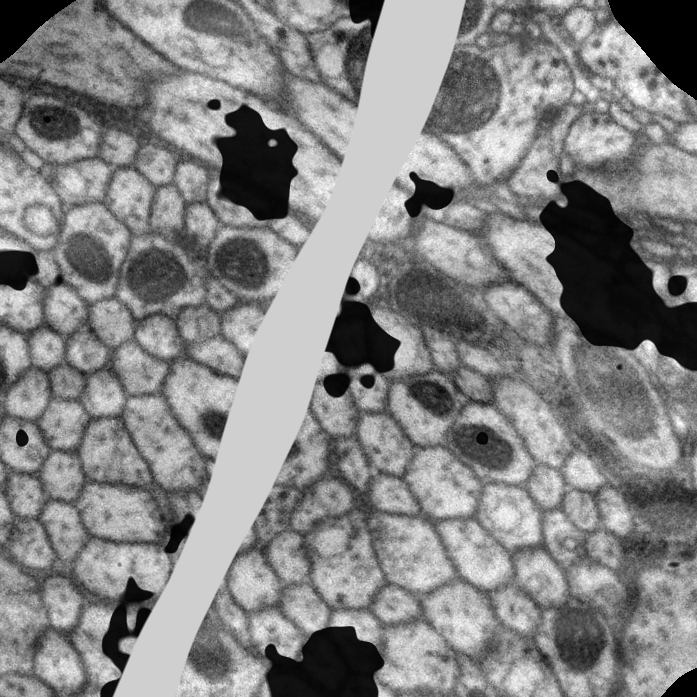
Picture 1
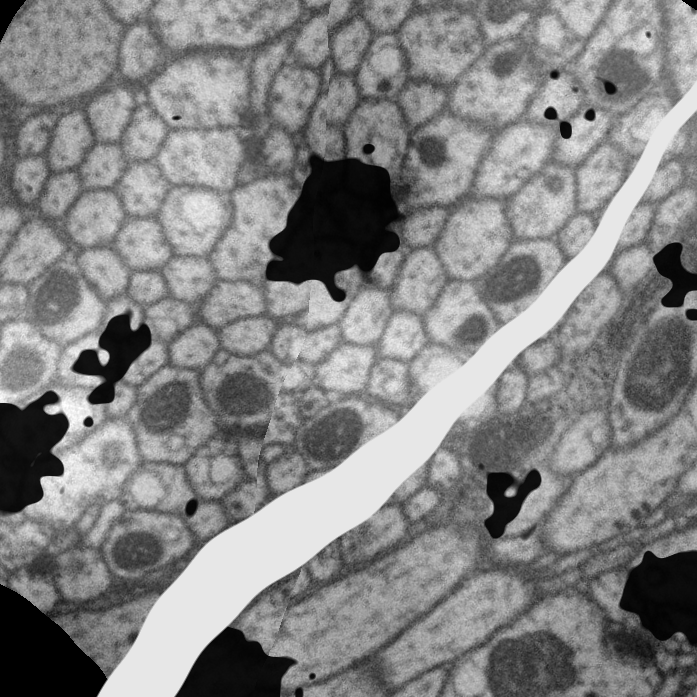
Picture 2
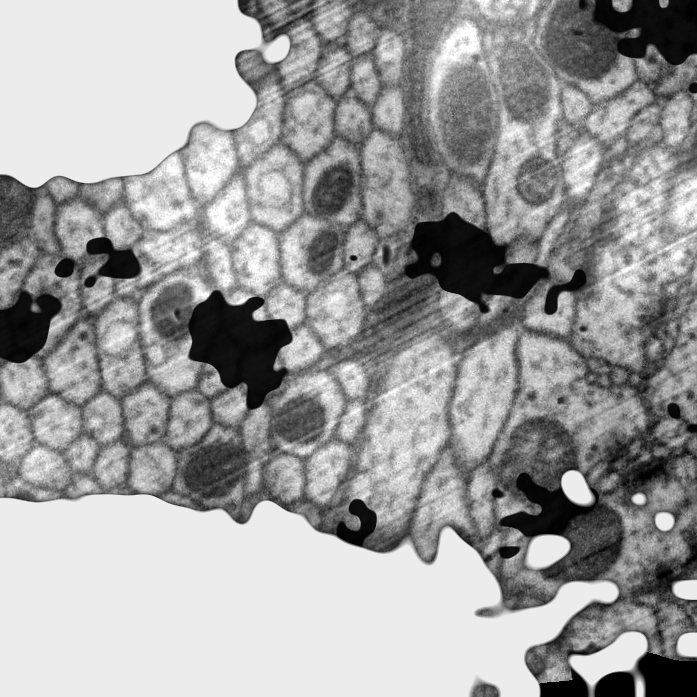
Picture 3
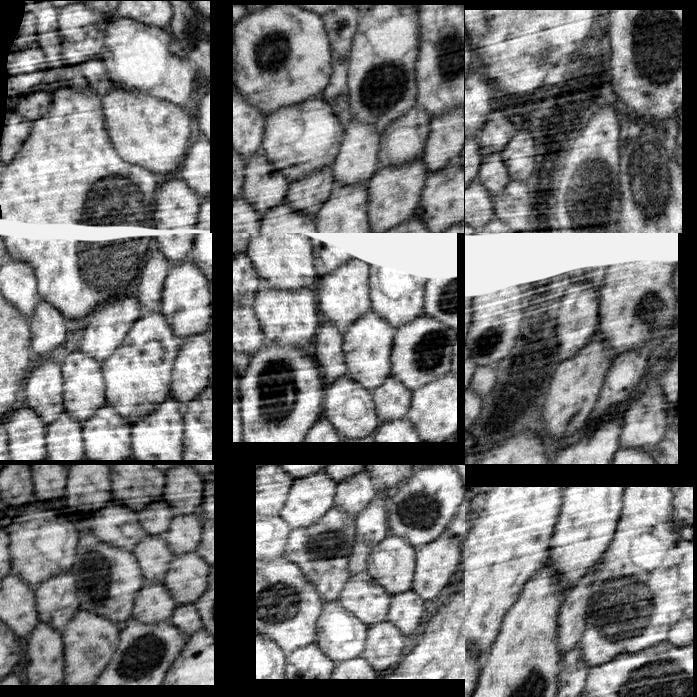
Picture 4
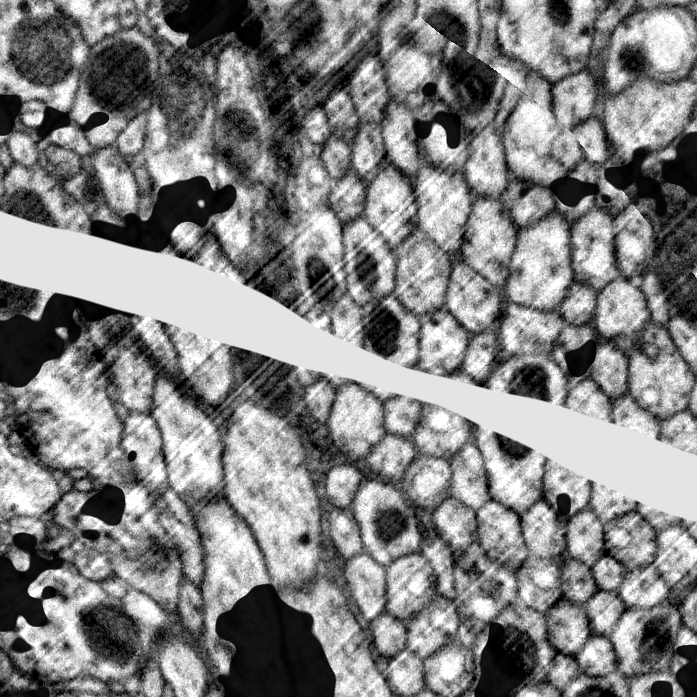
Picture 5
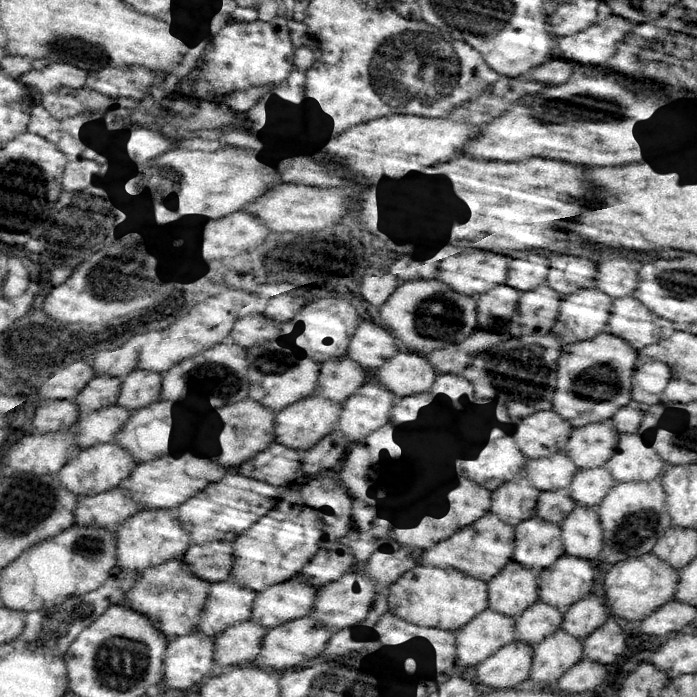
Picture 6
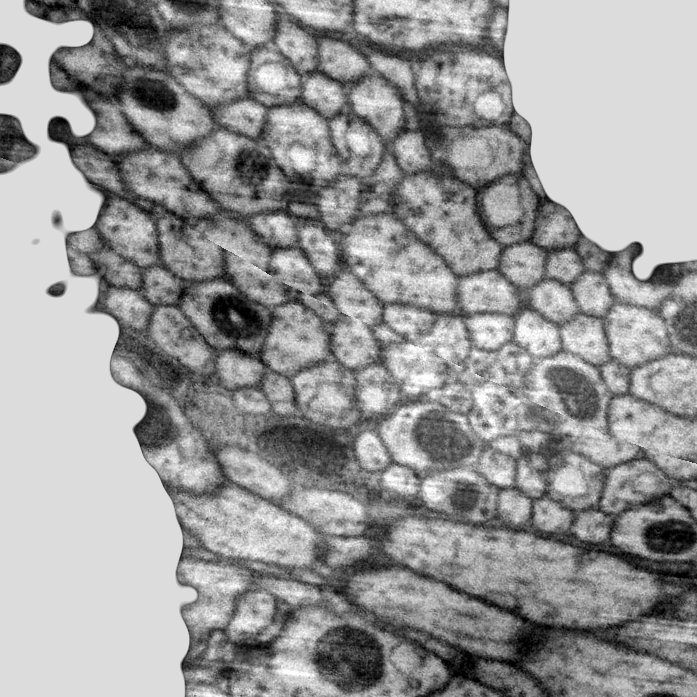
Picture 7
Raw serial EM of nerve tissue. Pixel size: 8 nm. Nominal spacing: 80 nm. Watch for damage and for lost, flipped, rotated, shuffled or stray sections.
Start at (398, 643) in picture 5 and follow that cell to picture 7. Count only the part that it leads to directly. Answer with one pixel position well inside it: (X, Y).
(515, 509)

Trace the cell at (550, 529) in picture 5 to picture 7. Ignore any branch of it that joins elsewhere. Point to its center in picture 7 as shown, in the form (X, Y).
(490, 292)

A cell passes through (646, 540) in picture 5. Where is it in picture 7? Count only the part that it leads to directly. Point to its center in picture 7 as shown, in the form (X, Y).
(559, 224)

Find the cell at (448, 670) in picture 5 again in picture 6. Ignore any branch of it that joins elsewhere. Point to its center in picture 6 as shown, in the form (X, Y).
(583, 314)

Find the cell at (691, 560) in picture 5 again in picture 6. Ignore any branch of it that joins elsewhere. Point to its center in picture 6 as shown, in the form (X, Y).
(562, 582)

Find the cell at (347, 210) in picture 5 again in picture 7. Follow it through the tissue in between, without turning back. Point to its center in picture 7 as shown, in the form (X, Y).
(160, 287)

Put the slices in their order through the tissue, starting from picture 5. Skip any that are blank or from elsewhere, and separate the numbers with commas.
5, 4, 3, 6, 1, 2, 7

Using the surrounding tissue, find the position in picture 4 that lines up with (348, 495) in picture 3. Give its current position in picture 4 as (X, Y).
(458, 584)

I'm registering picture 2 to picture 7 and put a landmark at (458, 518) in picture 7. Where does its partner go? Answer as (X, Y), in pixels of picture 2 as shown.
(384, 553)

